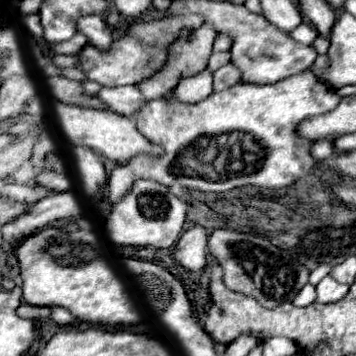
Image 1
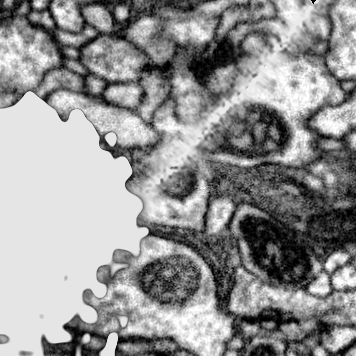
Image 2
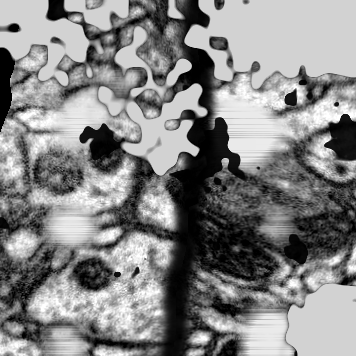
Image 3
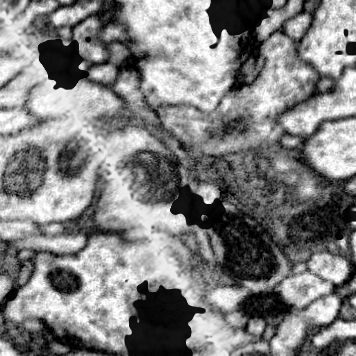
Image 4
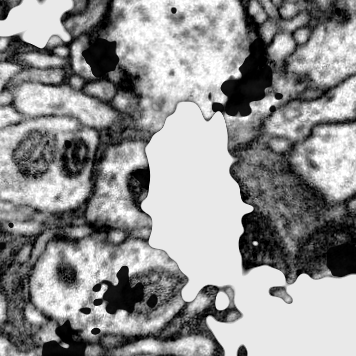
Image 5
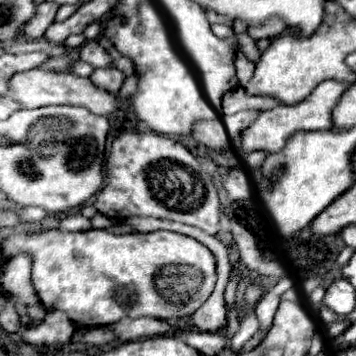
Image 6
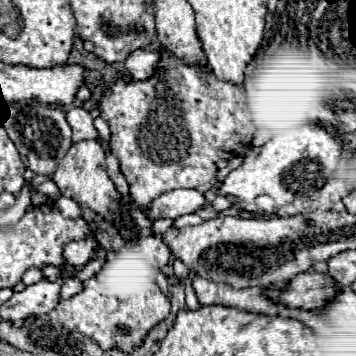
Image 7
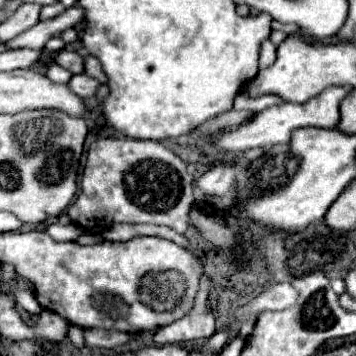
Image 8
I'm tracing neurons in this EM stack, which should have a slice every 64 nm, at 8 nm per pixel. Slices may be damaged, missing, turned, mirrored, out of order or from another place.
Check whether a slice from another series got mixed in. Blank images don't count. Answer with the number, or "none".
7

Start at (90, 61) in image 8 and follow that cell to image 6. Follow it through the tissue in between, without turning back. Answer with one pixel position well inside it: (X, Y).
(123, 63)

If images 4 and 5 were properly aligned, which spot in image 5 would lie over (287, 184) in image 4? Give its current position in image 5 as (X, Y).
(299, 193)

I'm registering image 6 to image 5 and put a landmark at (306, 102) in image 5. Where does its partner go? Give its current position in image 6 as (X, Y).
(290, 110)

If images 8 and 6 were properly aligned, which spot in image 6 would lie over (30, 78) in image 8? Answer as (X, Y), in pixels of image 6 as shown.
(46, 75)

